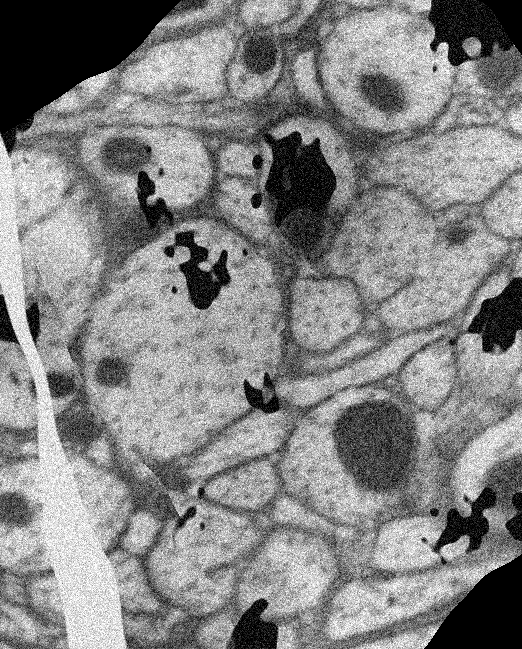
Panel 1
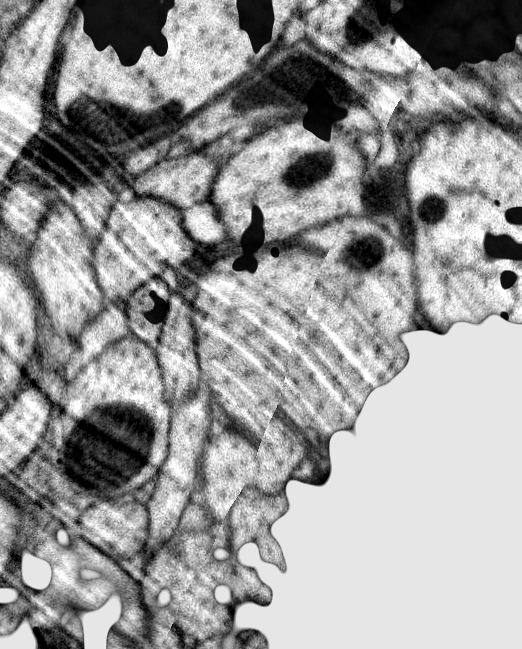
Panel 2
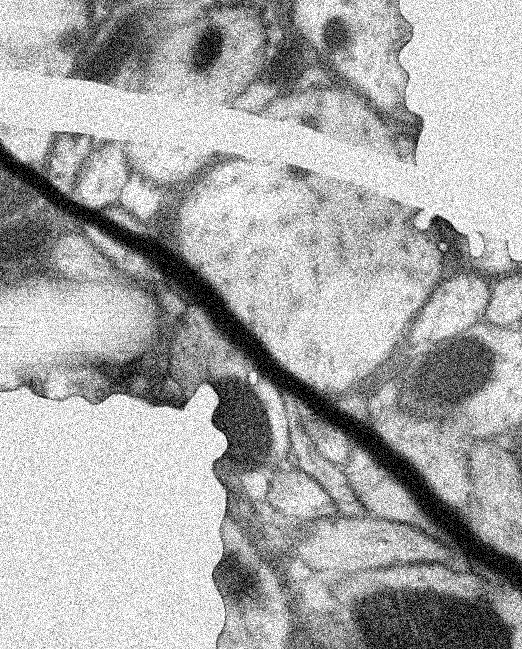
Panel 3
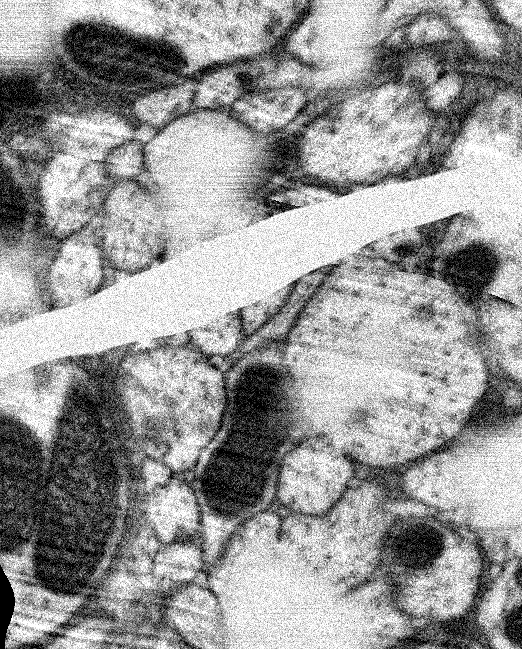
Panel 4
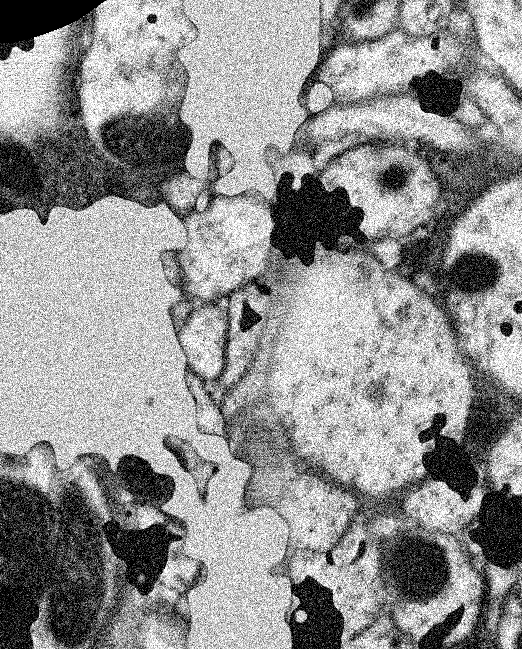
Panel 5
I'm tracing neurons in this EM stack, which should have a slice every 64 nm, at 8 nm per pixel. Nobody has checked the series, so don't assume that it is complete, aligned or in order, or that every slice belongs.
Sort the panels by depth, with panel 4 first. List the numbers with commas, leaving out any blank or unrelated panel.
4, 5, 3, 1, 2

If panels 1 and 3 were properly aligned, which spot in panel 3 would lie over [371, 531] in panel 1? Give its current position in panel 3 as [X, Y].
[162, 396]

